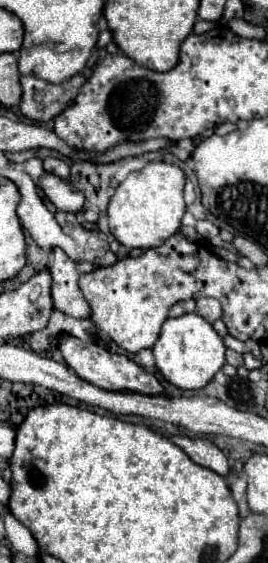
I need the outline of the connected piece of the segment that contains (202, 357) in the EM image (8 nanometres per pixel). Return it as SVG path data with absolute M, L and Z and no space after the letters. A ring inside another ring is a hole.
M188 312L178 318L166 318L156 344L152 346L158 371L164 379L184 390L196 390L208 384L212 376L226 364L226 344L212 324L198 312Z

